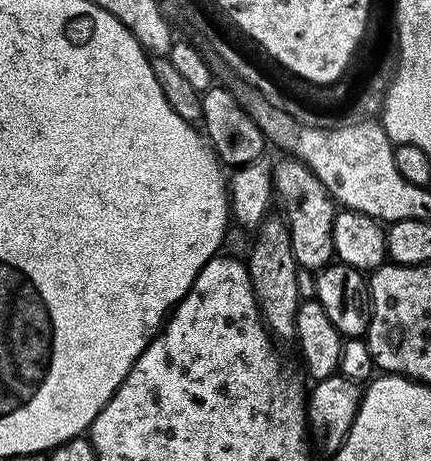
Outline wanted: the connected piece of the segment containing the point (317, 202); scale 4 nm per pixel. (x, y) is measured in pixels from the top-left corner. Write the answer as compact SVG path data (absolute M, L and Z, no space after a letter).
M283 156L274 163L272 184L277 195L277 206L284 210L288 234L291 237L292 252L299 268L318 272L330 266L335 258L333 248L333 220L337 203L330 192L313 176L313 172L298 158Z

